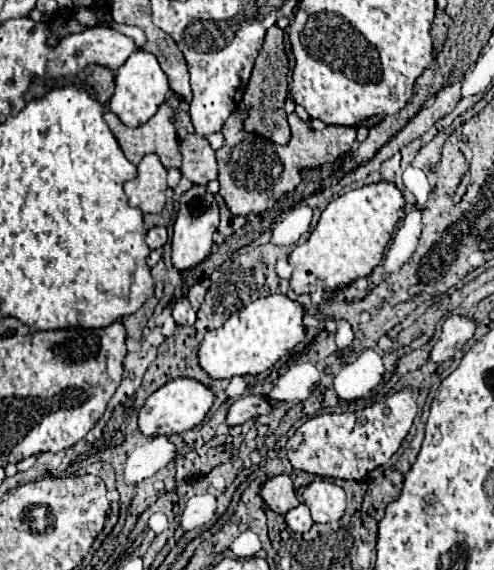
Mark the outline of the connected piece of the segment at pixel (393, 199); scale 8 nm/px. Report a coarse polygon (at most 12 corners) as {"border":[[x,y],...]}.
{"border":[[393,183],[333,199],[289,255],[297,295],[381,263],[405,201]]}

